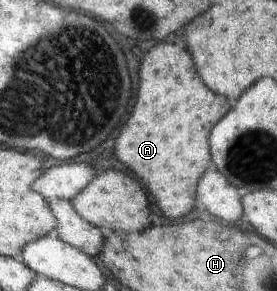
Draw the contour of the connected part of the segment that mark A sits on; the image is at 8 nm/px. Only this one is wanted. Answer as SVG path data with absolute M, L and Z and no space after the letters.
M155 44L143 54L141 68L139 68L139 86L133 102L133 112L127 118L125 128L119 132L115 140L115 154L117 158L137 176L143 180L149 194L155 198L159 210L175 220L187 214L193 208L195 198L195 182L203 174L209 162L209 144L207 134L209 128L229 110L229 104L223 96L215 96L207 88L203 88L189 52L175 44Z

